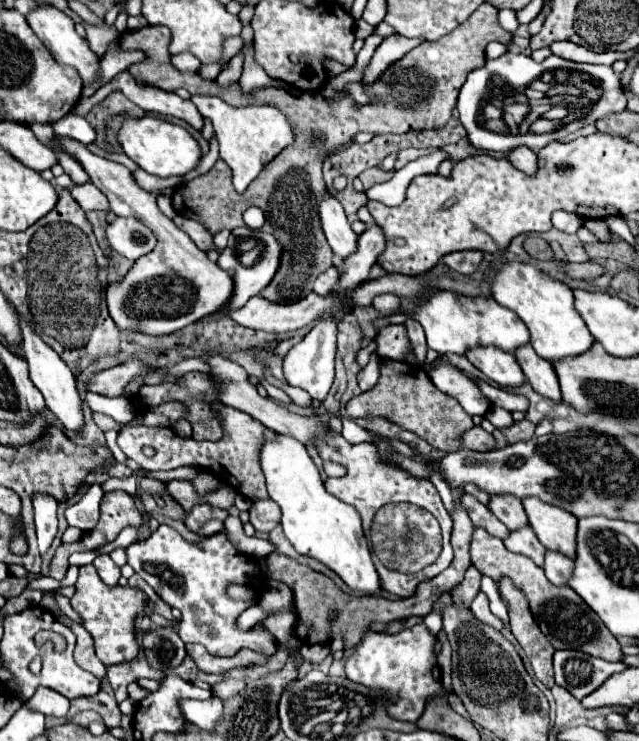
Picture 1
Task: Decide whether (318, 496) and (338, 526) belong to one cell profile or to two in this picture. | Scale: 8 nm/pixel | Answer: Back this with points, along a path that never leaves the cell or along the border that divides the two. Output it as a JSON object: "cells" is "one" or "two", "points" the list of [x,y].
{"cells":"one","points":[[337,526]]}

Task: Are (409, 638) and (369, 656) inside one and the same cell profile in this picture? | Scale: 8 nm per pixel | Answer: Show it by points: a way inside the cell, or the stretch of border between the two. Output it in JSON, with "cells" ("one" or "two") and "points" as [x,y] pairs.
{"cells":"one","points":[[393,640]]}

